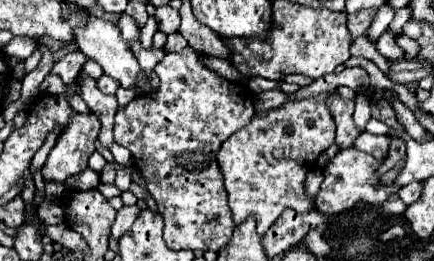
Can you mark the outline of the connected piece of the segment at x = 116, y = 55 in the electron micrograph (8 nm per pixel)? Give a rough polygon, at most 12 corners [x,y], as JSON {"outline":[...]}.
{"outline":[[94,16],[78,48],[124,88],[136,86],[138,60],[114,22]]}

